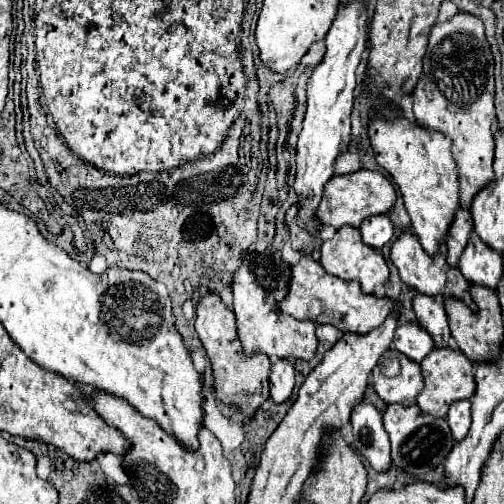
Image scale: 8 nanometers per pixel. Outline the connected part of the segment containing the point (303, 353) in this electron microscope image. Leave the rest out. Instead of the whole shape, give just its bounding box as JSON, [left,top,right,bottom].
[233,250,317,360]

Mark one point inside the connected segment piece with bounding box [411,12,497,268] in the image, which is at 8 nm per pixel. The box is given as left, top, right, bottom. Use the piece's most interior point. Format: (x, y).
(455, 93)

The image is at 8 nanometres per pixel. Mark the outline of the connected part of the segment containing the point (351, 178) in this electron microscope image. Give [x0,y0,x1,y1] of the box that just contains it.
[317,170,395,228]

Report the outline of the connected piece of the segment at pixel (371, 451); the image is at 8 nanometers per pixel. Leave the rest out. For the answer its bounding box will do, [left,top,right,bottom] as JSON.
[351,402,391,472]

